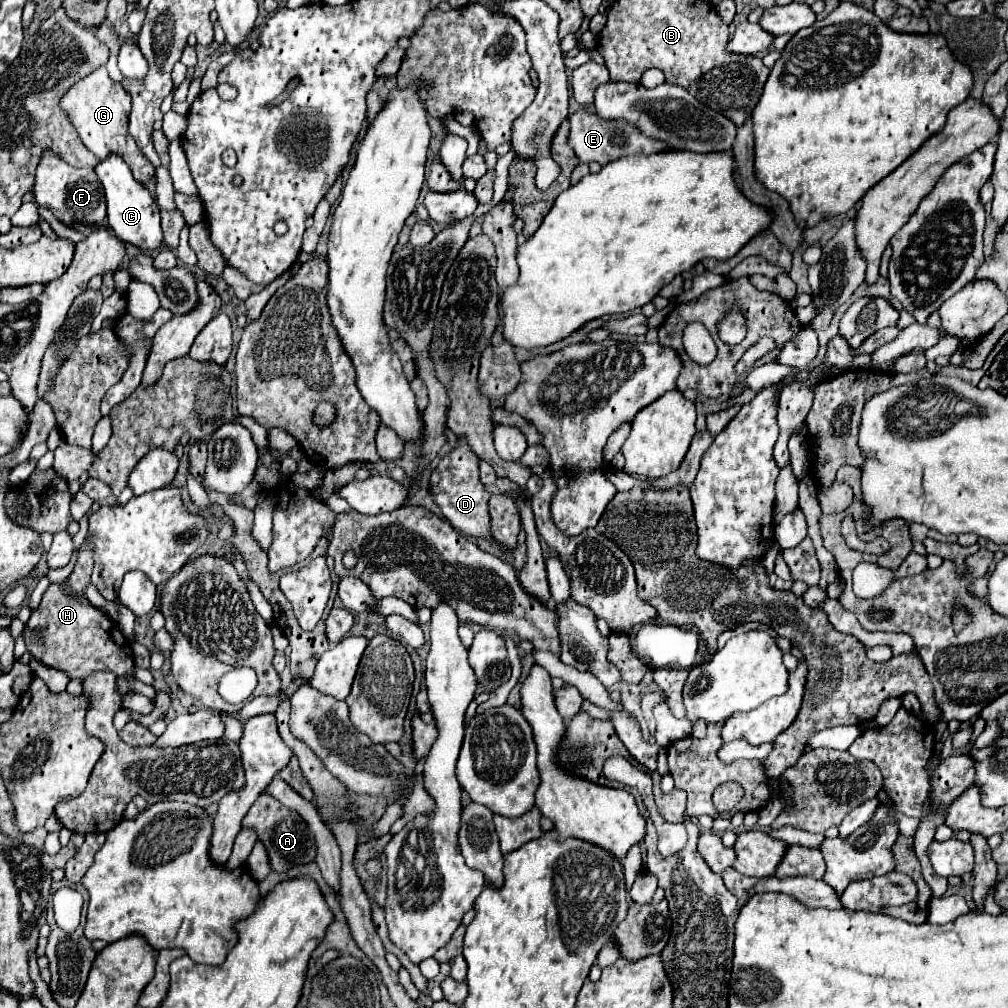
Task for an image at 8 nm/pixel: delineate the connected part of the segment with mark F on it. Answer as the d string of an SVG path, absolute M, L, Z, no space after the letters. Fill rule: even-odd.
M43 151L43 157L37 167L37 179L33 187L37 205L47 207L59 221L65 223L101 223L105 219L105 199L103 187L99 185L93 169L75 169L53 151Z

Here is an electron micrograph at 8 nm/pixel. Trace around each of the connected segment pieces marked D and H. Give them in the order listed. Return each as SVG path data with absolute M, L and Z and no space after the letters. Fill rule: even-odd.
M457 437L457 447L451 449L441 463L431 471L429 477L429 491L433 493L433 499L437 507L441 509L443 517L449 519L449 523L459 529L461 533L469 537L483 537L491 539L491 515L487 511L489 507L489 491L479 479L479 463L481 459L471 451L465 443L465 439Z
M85 539L77 549L77 563L67 581L73 589L73 595L67 595L63 585L49 585L39 607L31 613L31 619L25 623L23 635L27 651L49 667L65 669L71 679L85 679L91 671L109 669L117 675L117 691L121 695L127 693L129 687L123 675L133 675L131 645L127 643L119 625L103 609L95 607L83 593L85 587L91 583L91 539Z

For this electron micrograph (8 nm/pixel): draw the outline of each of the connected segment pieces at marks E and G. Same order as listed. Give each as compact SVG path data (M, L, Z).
M579 109L577 113L573 113L569 117L571 123L571 131L569 131L569 145L575 151L575 155L579 157L579 161L589 163L589 161L597 161L599 165L605 165L613 159L625 157L625 155L651 155L651 153L659 153L669 149L665 143L659 143L655 139L647 139L645 135L641 135L635 127L631 127L625 121L605 121L599 119L593 111L589 109Z
M97 67L91 75L83 77L79 83L75 83L63 95L63 99L59 101L59 107L71 119L73 127L77 129L77 133L79 133L81 141L87 145L87 149L93 151L99 159L107 157L109 153L119 153L131 167L135 179L145 183L153 177L155 167L139 151L139 147L135 145L135 141L131 139L131 135L127 131L127 119L129 119L129 111L131 111L131 95L127 95L127 91L123 91L121 83L111 81L105 67Z

